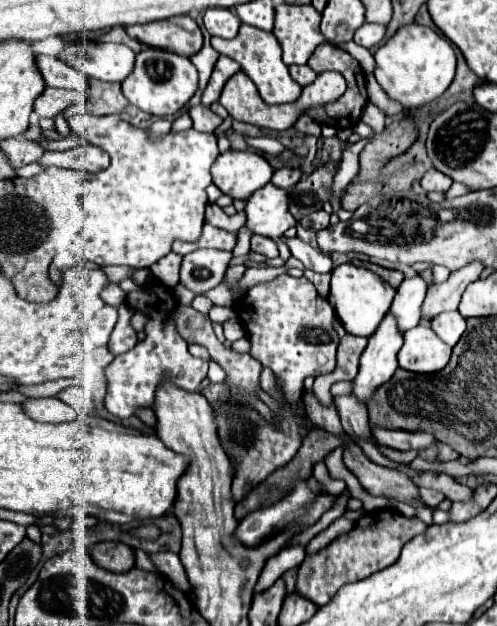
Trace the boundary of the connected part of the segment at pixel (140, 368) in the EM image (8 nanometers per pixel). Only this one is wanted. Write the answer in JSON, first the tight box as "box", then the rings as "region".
{"box":[106,281,208,417],"region":[[[150,281],[146,287],[128,293],[126,299],[128,307],[132,311],[138,311],[146,315],[146,339],[138,341],[134,349],[118,355],[108,367],[106,367],[106,379],[108,379],[108,393],[106,393],[106,409],[120,417],[132,417],[142,409],[154,409],[156,403],[156,389],[164,381],[172,381],[172,385],[184,389],[184,391],[196,391],[200,387],[200,381],[206,377],[208,361],[192,357],[188,353],[186,341],[176,331],[174,311],[176,311],[176,295],[160,281]]]}

